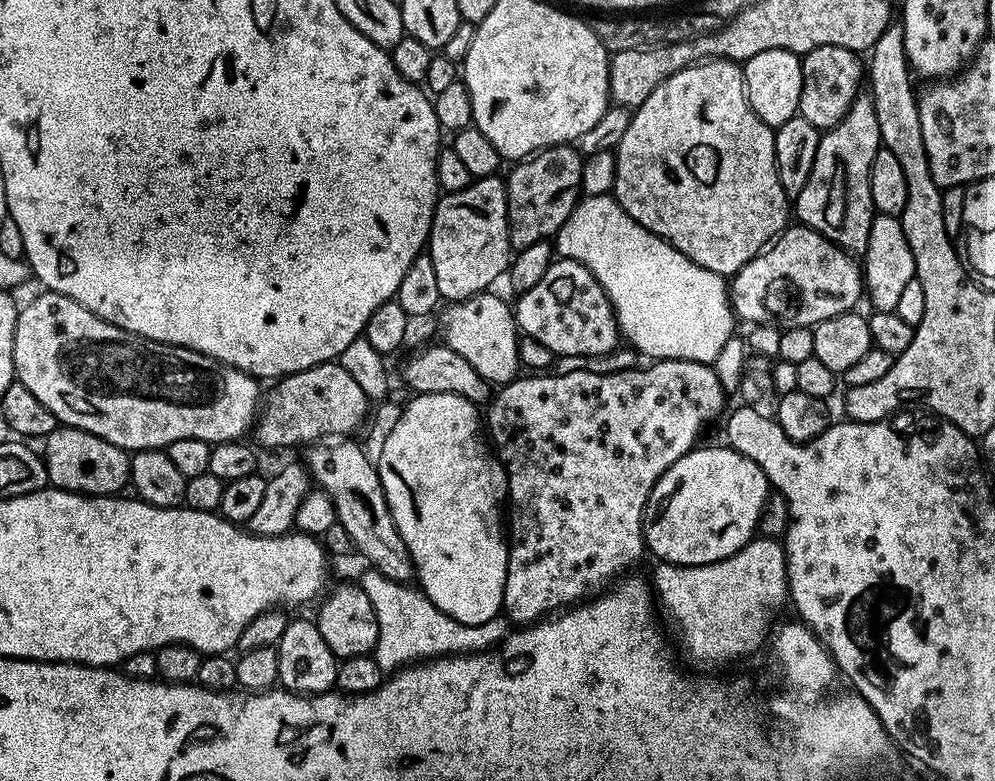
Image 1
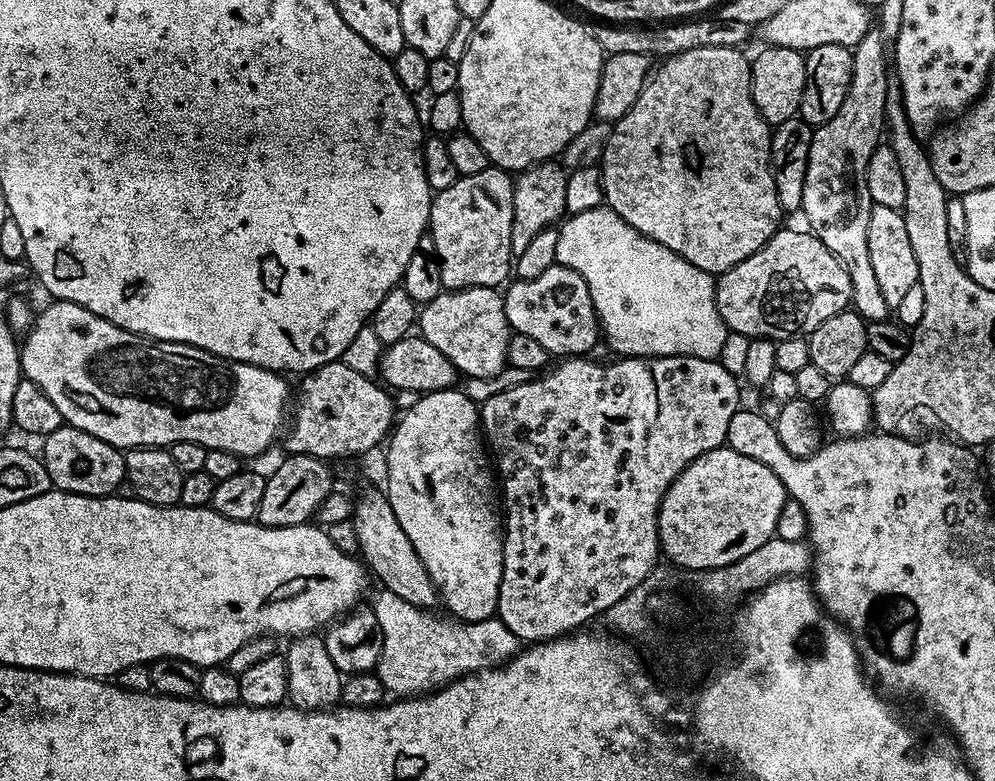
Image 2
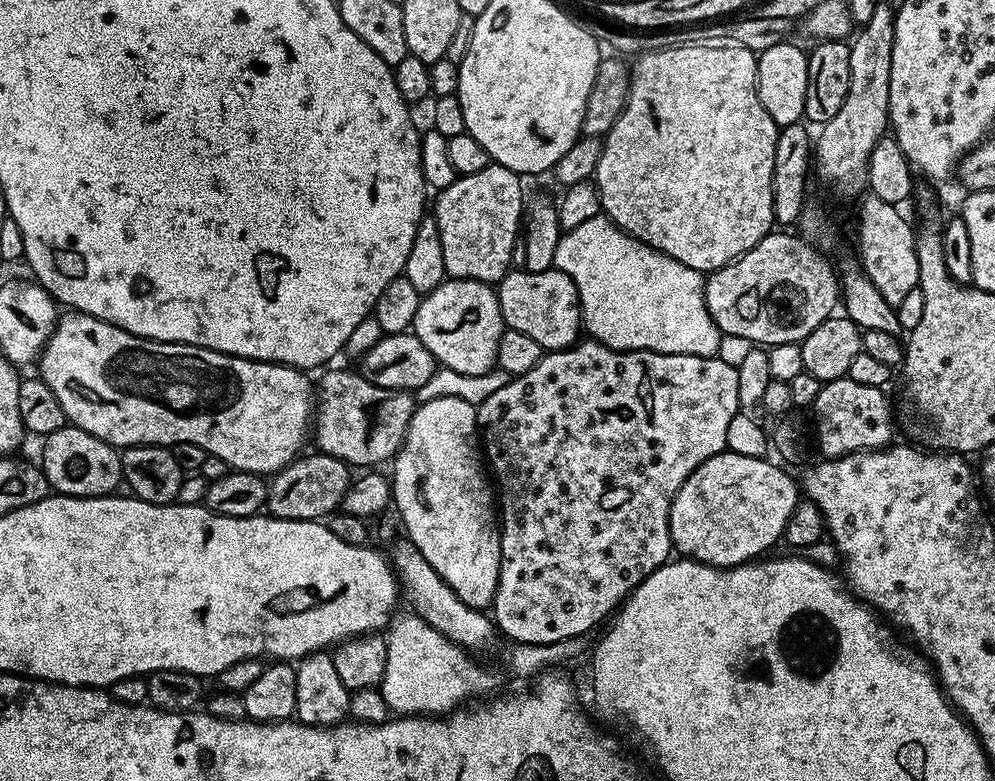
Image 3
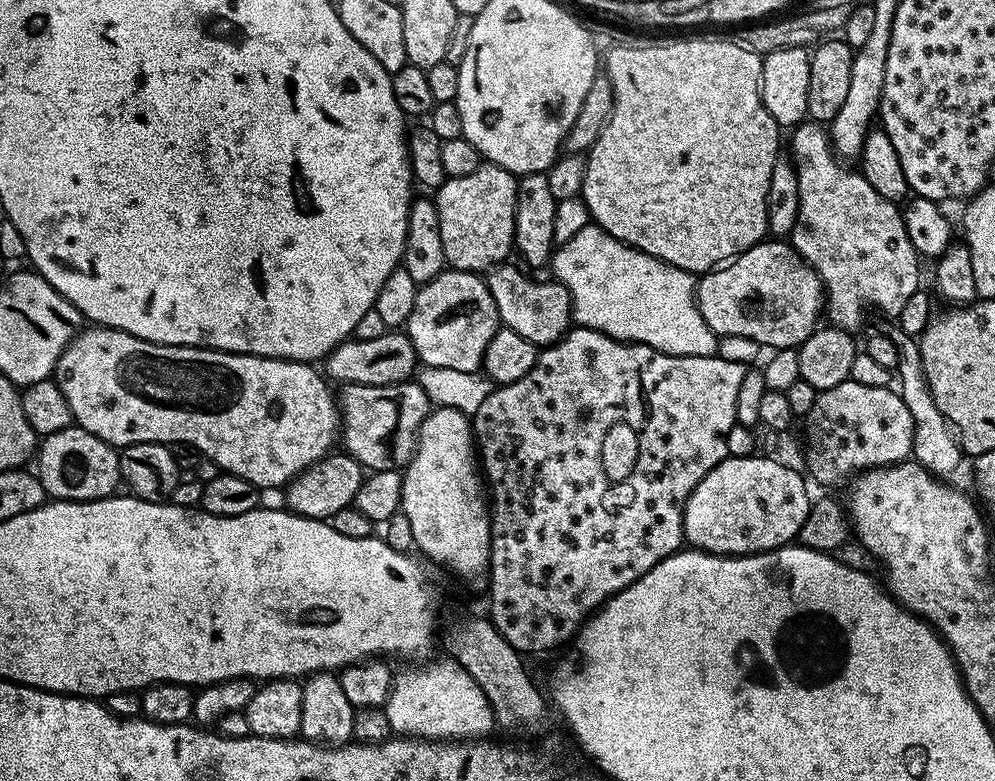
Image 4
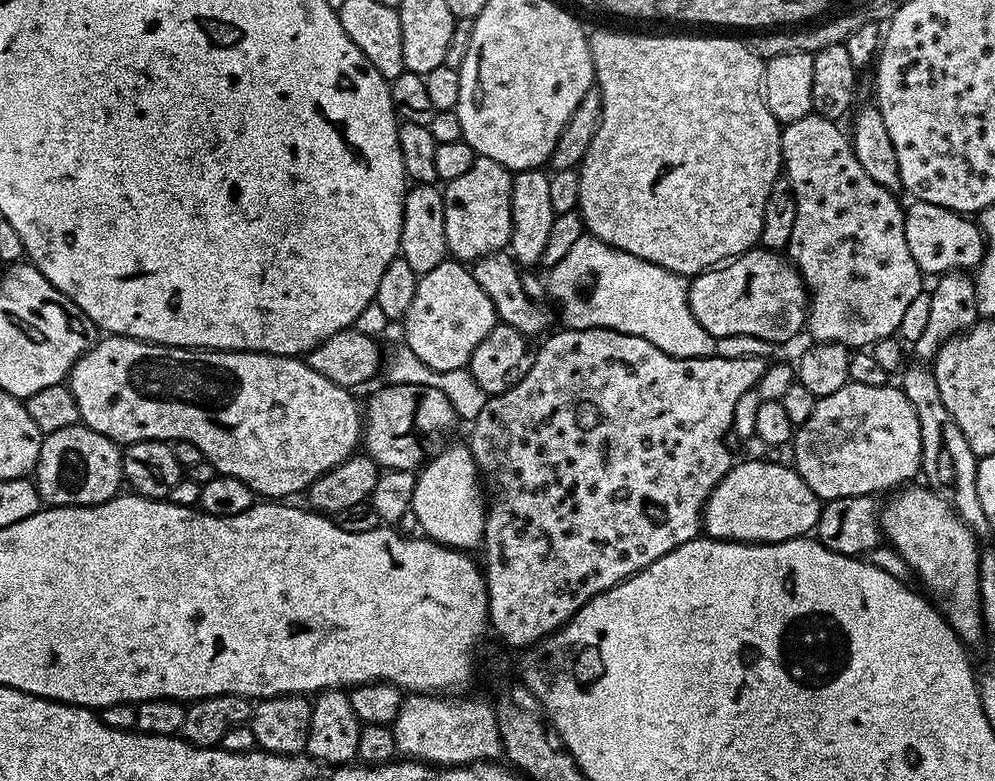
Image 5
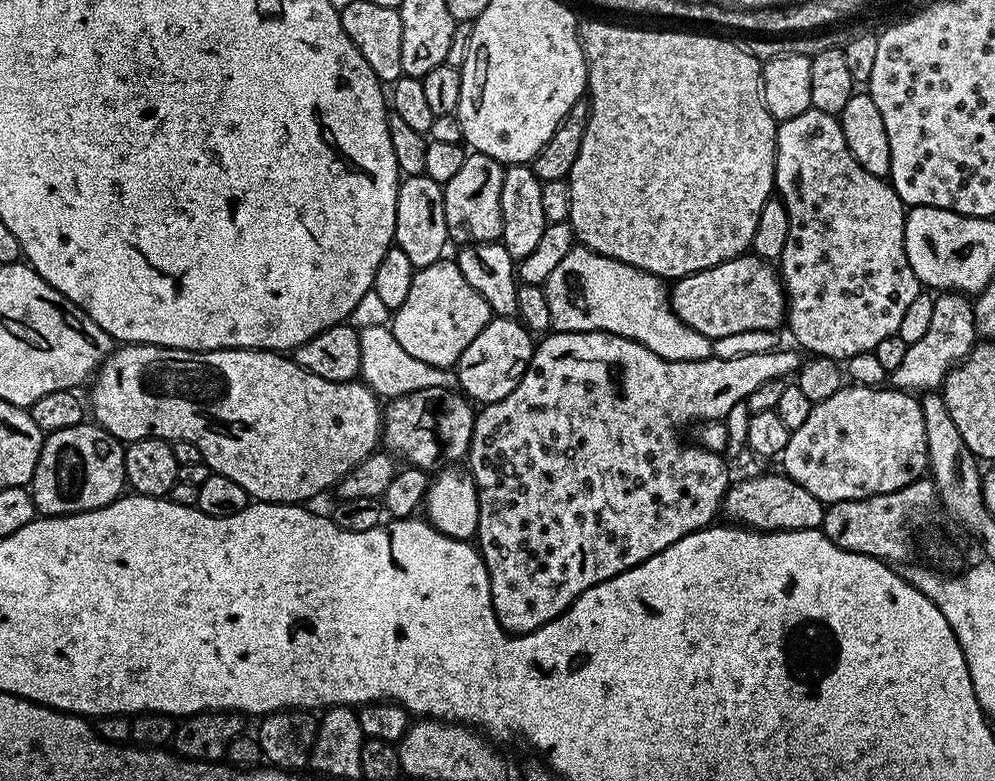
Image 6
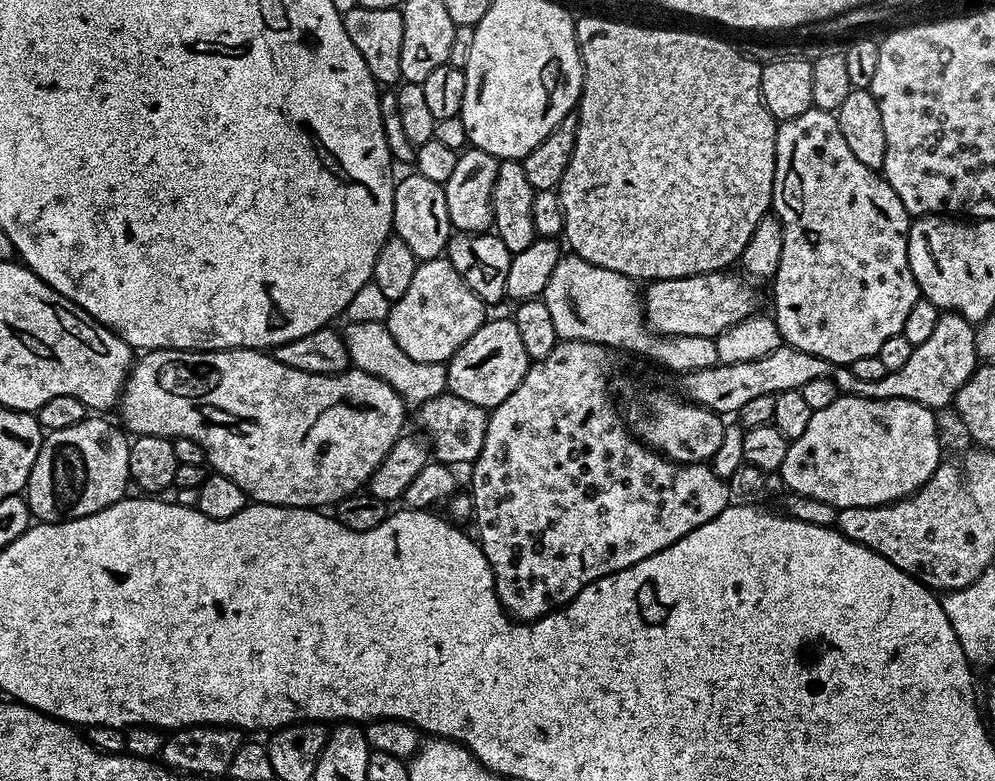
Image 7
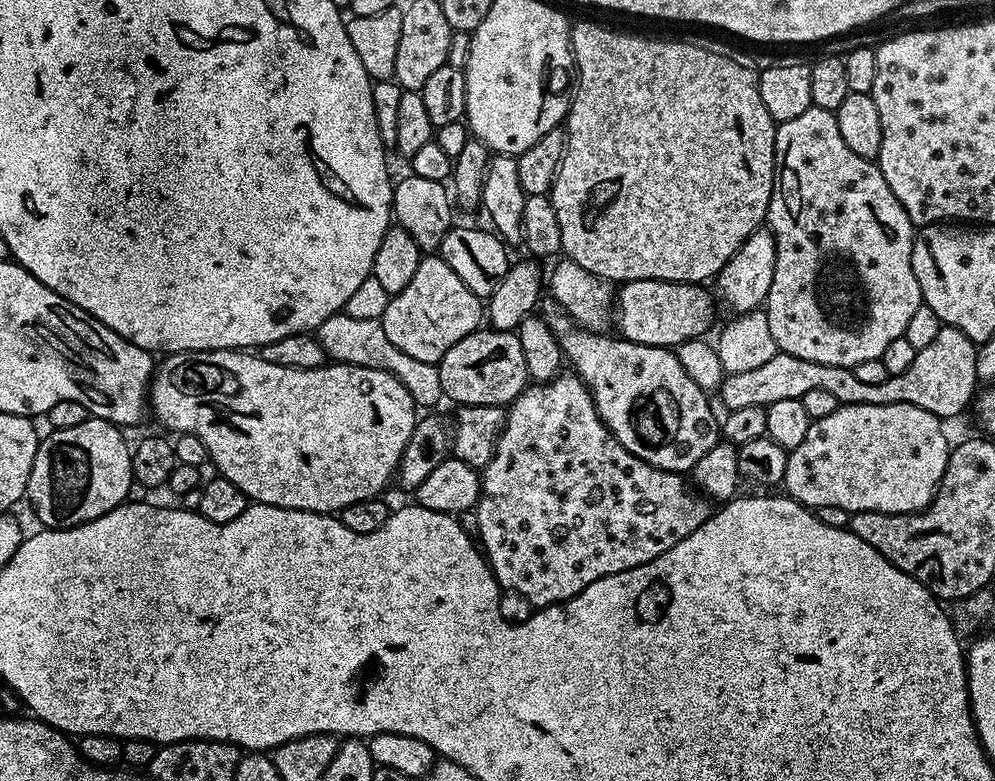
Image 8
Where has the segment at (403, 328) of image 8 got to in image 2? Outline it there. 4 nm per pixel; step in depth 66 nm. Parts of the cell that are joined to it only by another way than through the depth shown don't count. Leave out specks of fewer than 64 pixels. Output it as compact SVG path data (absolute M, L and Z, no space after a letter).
M458 288L445 290L434 302L423 305L418 312L418 332L430 346L438 346L456 367L457 373L468 378L490 378L503 372L508 361L510 329L504 313L504 298L496 288Z

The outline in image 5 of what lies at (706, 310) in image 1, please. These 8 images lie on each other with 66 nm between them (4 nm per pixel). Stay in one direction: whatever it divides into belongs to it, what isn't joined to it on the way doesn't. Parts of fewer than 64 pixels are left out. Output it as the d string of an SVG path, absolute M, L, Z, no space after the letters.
M585 234L574 242L574 246L570 246L566 258L562 258L562 262L551 268L547 275L547 291L560 307L564 328L609 328L622 334L634 334L638 338L646 338L646 342L658 346L658 350L678 358L716 355L717 337L702 330L702 322L694 318L688 302L689 281L677 272L654 266L654 262L646 262L642 258L634 258L634 254L626 254L626 250L618 250Z

